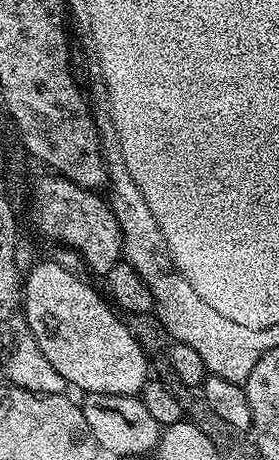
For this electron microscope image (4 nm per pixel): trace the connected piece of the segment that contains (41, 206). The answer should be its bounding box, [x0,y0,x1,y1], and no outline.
[32,173,122,277]

